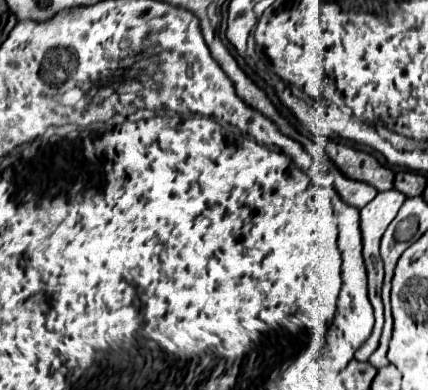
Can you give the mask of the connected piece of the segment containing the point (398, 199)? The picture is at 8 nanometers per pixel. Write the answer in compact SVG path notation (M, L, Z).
M386 190L386 192L378 192L378 196L368 202L362 210L360 210L360 230L362 230L362 246L364 246L364 262L366 262L366 272L368 272L368 296L370 296L370 304L374 308L374 316L376 316L376 324L374 324L374 330L370 334L370 338L364 342L364 346L358 348L356 352L356 360L368 360L370 354L378 348L378 340L380 340L380 334L382 334L382 326L384 326L384 306L382 306L382 300L380 300L380 288L382 288L382 278L384 278L384 268L382 268L382 260L380 260L380 238L382 234L386 232L388 224L396 218L400 206L404 204L406 196L398 190Z

